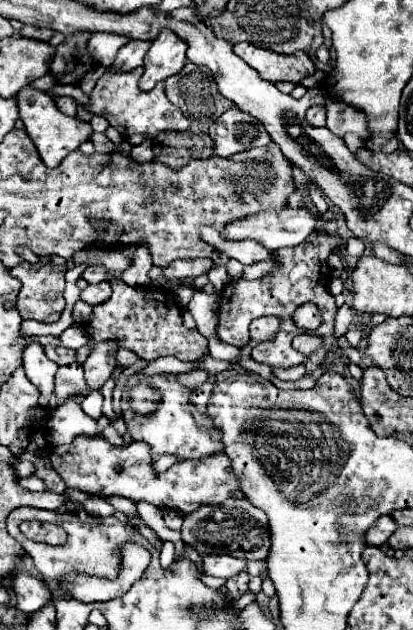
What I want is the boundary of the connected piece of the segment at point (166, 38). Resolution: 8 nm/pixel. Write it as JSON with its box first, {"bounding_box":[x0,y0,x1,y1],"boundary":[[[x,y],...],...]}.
{"bounding_box":[139,29,187,91],"boundary":[[[163,29],[153,41],[151,49],[147,51],[143,65],[145,73],[139,79],[139,87],[143,91],[151,91],[155,83],[165,81],[167,77],[179,73],[187,61],[185,51],[187,45],[183,43],[183,39],[179,39],[171,29]]]}

